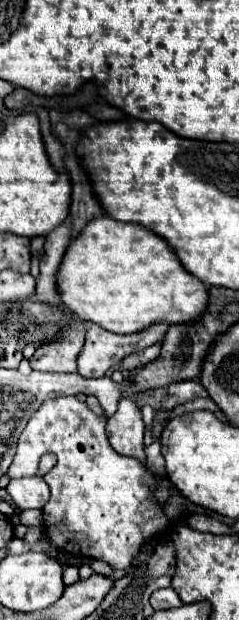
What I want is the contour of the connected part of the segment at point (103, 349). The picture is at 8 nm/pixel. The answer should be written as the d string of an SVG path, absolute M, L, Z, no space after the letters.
M166 321L130 335L116 335L102 329L100 325L90 323L84 349L78 355L78 373L86 379L102 377L110 367L118 365L126 355L162 341L166 331L168 331Z

